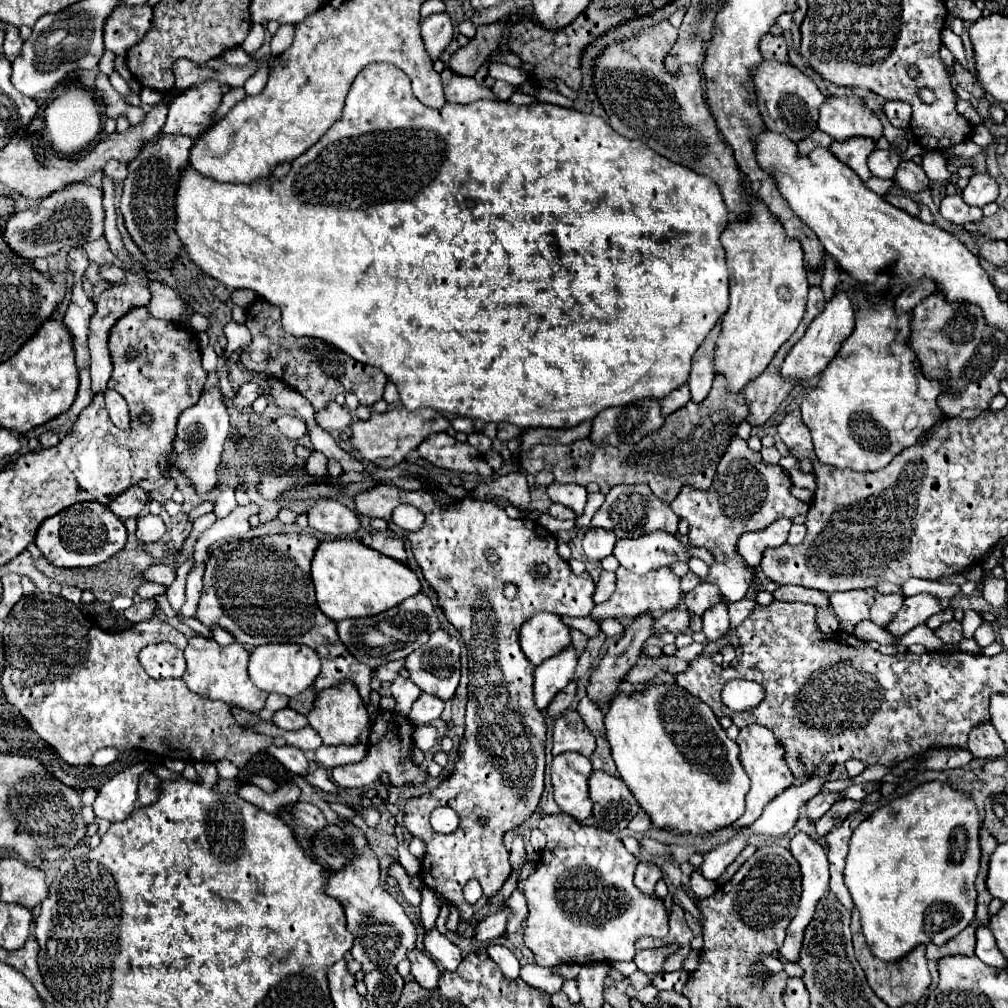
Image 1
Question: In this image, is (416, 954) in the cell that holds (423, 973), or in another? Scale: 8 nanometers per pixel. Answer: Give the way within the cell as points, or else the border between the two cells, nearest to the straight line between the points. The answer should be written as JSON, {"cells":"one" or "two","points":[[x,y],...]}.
{"cells":"one","points":[[424,962]]}

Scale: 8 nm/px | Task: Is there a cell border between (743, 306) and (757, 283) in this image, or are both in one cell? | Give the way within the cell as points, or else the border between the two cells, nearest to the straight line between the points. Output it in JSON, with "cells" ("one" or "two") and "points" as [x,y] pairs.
{"cells":"one","points":[[748,293]]}

